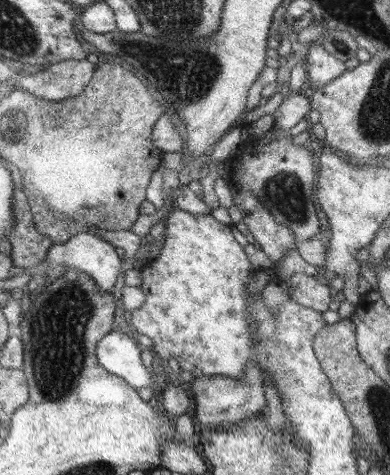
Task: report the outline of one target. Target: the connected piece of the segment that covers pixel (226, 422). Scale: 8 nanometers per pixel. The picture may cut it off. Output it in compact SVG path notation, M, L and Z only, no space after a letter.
M255 361L248 362L244 367L243 378L232 379L217 376L195 377L189 384L194 396L194 419L204 432L209 429L235 425L248 418L255 418L258 414L264 414L266 401L262 389L261 369Z

